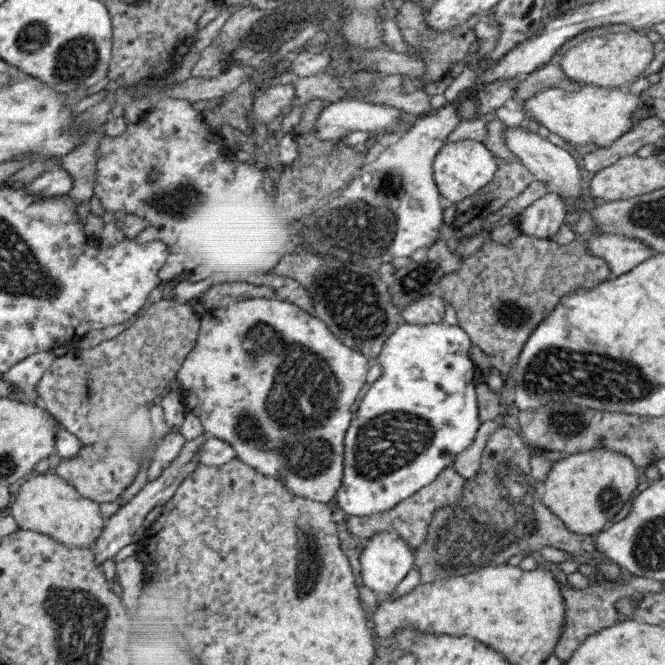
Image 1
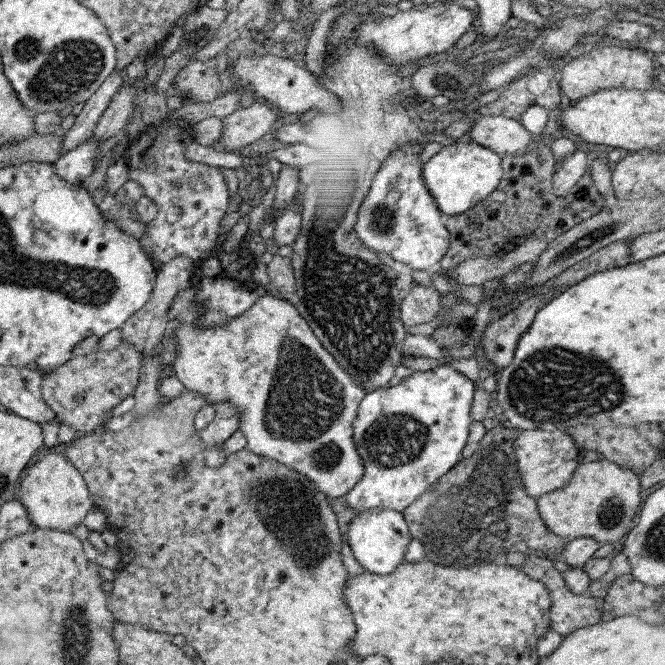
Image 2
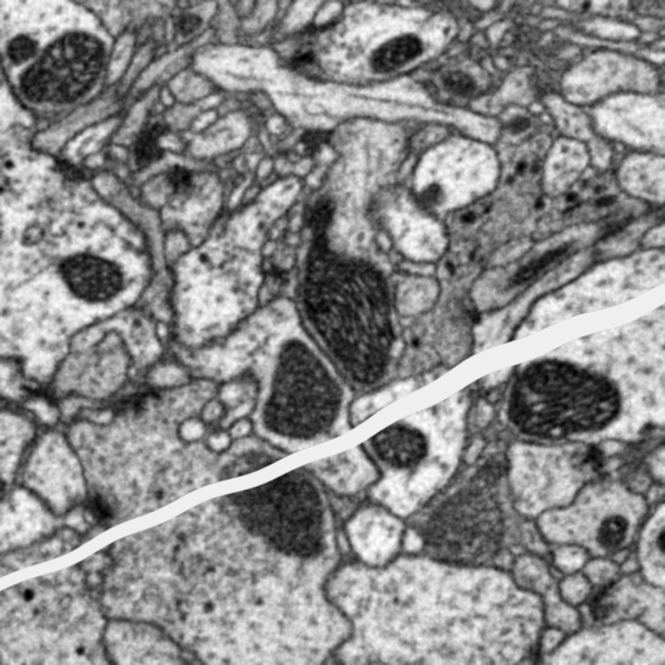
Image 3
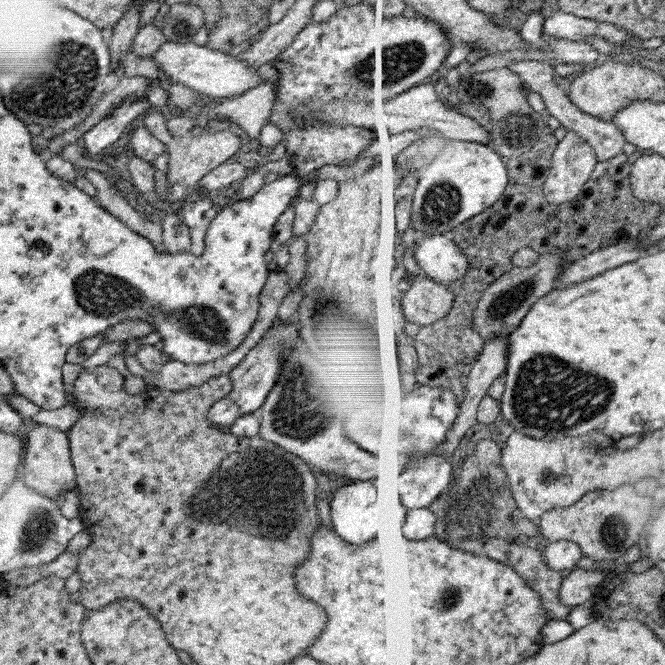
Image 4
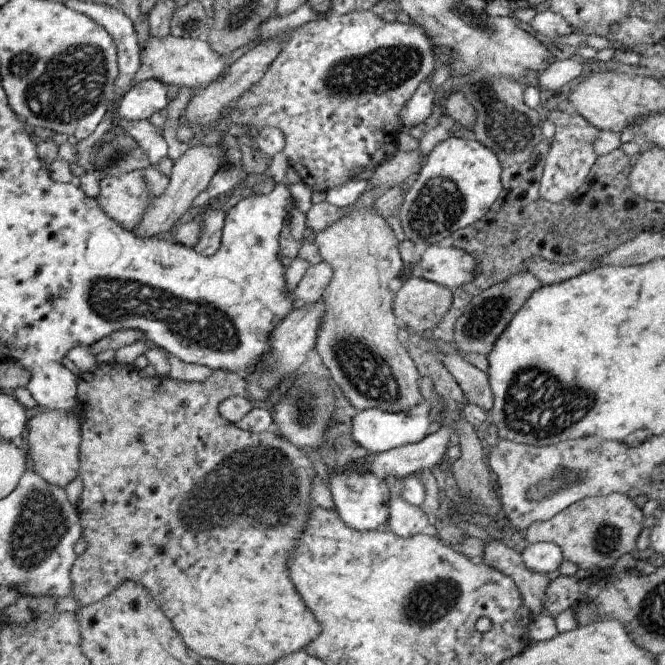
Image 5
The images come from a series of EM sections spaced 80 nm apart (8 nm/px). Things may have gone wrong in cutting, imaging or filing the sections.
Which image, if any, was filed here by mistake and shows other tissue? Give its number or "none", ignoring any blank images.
none

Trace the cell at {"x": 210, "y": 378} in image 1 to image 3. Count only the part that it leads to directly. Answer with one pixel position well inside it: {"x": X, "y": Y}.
{"x": 304, "y": 407}

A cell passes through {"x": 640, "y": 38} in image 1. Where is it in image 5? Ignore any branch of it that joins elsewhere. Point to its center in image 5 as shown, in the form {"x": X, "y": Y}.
{"x": 608, "y": 101}

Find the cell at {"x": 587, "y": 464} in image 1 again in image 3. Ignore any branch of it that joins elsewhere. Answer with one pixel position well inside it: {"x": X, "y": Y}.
{"x": 605, "y": 517}

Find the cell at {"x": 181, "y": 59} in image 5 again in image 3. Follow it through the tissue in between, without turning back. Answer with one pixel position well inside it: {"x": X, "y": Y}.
{"x": 307, "y": 104}

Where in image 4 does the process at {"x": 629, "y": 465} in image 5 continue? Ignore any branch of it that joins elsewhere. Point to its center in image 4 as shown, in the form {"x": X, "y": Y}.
{"x": 544, "y": 474}

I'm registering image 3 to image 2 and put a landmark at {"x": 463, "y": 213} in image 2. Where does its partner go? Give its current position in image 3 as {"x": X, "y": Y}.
{"x": 460, "y": 205}

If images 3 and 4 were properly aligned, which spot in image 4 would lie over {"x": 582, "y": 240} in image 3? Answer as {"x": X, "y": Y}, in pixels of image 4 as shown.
{"x": 587, "y": 245}

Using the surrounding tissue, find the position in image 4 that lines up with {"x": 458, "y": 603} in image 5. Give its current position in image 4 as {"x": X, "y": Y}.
{"x": 469, "y": 602}

